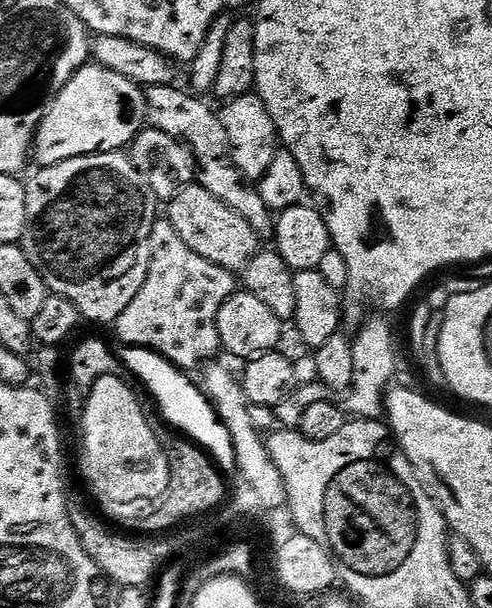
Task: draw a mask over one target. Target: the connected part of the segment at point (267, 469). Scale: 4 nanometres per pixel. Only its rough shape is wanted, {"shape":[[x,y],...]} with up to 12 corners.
{"shape":[[215,360],[201,386],[233,438],[238,475],[268,511],[284,509],[281,472],[253,424],[240,379]]}

